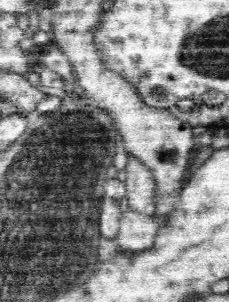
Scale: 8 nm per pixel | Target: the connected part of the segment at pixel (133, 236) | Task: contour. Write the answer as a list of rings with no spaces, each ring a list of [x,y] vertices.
[[[127,211],[122,214],[116,239],[121,250],[144,251],[153,248],[159,227],[156,216]]]

